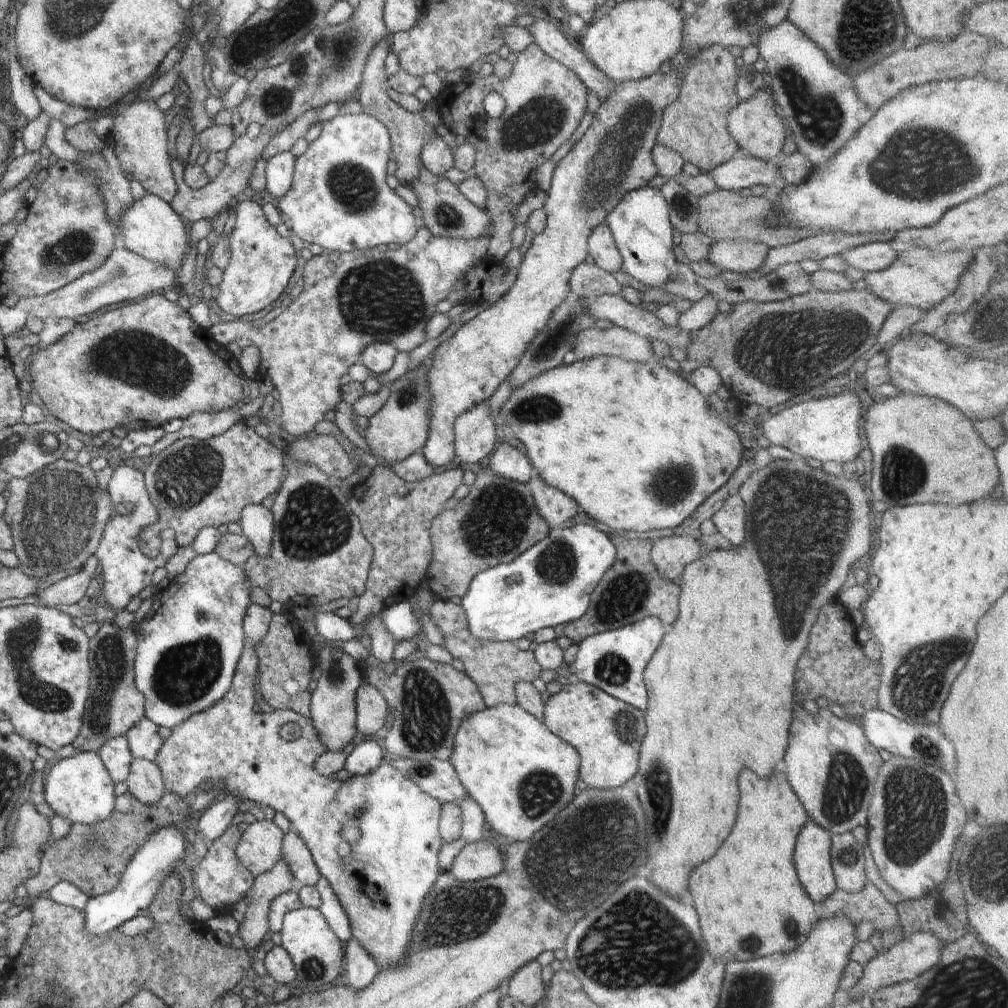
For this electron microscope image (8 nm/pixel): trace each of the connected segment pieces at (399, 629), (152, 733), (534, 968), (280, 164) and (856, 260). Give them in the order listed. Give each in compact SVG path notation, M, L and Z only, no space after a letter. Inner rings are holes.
M409 602L396 603L380 614L383 625L394 635L397 642L411 640L416 634L422 634L421 624Z
M144 718L140 724L127 732L127 743L134 759L155 762L163 740L158 735L157 726Z
M536 959L528 962L513 973L509 980L506 994L522 1004L536 1005L545 995L544 981L541 975L542 966Z
M290 151L271 156L265 171L268 192L277 199L282 198L292 186L294 171L295 156Z
M870 241L844 251L842 254L844 262L850 268L860 268L864 272L879 271L888 268L898 253L888 244L888 242Z

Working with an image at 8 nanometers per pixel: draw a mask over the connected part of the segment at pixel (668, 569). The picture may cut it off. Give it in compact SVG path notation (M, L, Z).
M673 535L653 540L649 555L663 579L676 581L688 564L702 554L704 550L698 540L687 535Z

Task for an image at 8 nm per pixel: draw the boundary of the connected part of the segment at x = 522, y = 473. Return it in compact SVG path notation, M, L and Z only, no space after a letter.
M504 439L503 444L498 446L498 450L493 451L487 469L502 478L518 481L526 485L535 471L524 452L508 441Z

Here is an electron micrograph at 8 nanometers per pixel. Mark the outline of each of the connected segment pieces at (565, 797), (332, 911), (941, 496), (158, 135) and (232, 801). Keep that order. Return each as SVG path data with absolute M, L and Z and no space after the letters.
M500 703L470 713L458 727L448 762L454 767L465 791L483 810L485 820L505 842L525 841L551 821L576 792L581 763L576 749L552 734L535 716L518 704Z
M322 876L317 882L316 888L321 898L319 909L327 920L328 926L332 929L332 932L336 933L341 942L347 942L353 936L350 919L337 899L334 889Z
M899 393L894 397L884 398L880 403L874 403L868 410L864 411L864 430L866 431L866 438L871 448L873 455L873 468L869 476L864 477L866 488L872 492L874 500L880 500L887 504L887 508L903 507L904 504L911 505L916 502L950 502L950 504L968 504L968 502L974 502L982 496L988 496L992 492L992 488L996 486L998 482L998 468L996 468L996 460L994 460L994 452L982 442L982 438L976 434L972 422L968 420L968 417L958 410L955 406L952 406L945 400L928 396L928 395L913 395L910 393Z
M136 99L135 104L126 108L115 118L111 134L116 144L115 151L121 160L123 170L132 174L142 184L145 192L160 197L169 203L176 194L177 184L173 175L173 160L170 158L167 125L170 114L160 110L154 101Z
M228 792L225 794L224 800L210 806L200 817L197 830L208 845L219 839L232 824L233 816L246 807L240 798Z

